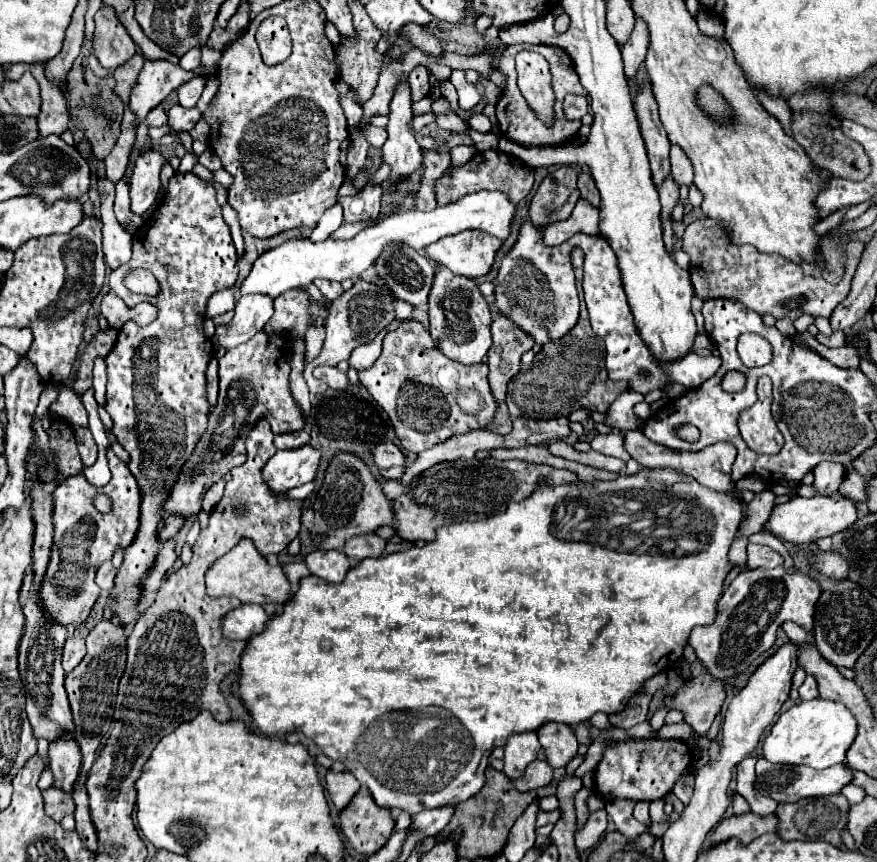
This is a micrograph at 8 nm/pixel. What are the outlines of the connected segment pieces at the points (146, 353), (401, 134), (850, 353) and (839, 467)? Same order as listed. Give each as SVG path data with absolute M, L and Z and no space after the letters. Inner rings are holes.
M176 173L170 179L170 189L164 201L158 205L154 215L134 233L132 259L128 265L118 267L110 273L110 289L128 305L134 307L140 301L154 303L158 307L158 317L148 327L140 327L134 321L126 321L118 331L118 339L112 351L106 357L108 363L108 385L106 385L106 411L112 417L112 433L116 441L128 451L130 461L128 469L136 477L140 487L142 503L140 503L140 527L136 539L124 549L124 561L116 575L116 585L110 593L110 607L116 607L116 615L112 621L130 625L136 623L140 615L140 597L142 597L142 581L152 571L158 555L158 531L164 525L164 515L160 515L160 507L164 507L164 499L168 499L168 491L172 491L172 483L176 483L176 475L180 475L180 467L190 459L200 435L204 435L208 427L210 403L206 393L206 367L212 359L212 341L204 335L202 323L206 313L206 299L222 289L228 289L236 283L238 277L238 253L234 249L230 229L222 219L220 207L216 203L214 185L202 181L194 173ZM134 269L148 269L156 281L160 283L160 293L154 297L132 293L124 285L124 277Z
M400 81L394 89L388 113L388 139L382 147L384 163L392 167L390 179L396 183L400 177L410 175L420 167L422 155L420 145L412 133L412 97L408 81Z
M808 331L802 335L802 339L806 339L806 343L808 343L818 355L822 355L824 359L828 359L828 361L834 363L836 367L842 367L842 369L858 369L858 367L860 367L858 351L856 351L852 345L844 345L844 347L838 347L838 349L828 349L828 347L820 345Z
M818 463L814 467L814 485L820 495L834 495L844 481L844 465L842 463Z

